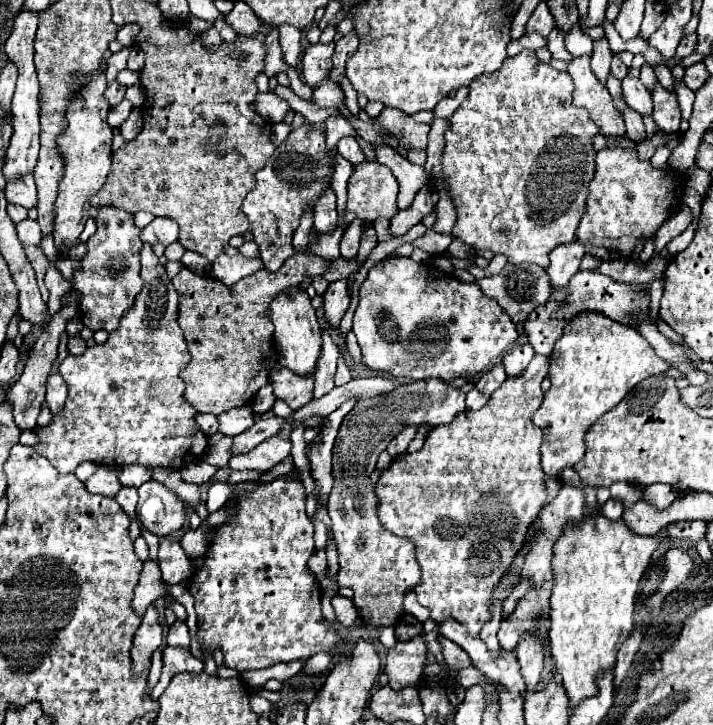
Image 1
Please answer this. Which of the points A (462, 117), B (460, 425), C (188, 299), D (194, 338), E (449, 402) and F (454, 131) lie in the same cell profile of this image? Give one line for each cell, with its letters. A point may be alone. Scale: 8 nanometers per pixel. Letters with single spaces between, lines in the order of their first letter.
A F
B
C D
E

